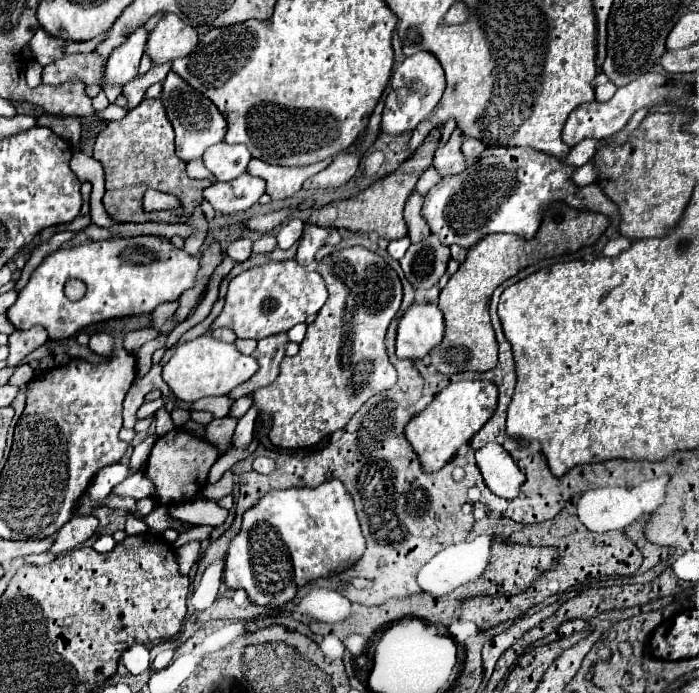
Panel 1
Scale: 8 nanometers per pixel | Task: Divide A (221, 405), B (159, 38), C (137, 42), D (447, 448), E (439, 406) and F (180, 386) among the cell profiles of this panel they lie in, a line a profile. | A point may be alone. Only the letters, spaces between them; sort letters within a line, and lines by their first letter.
A
B
C
D E
F

